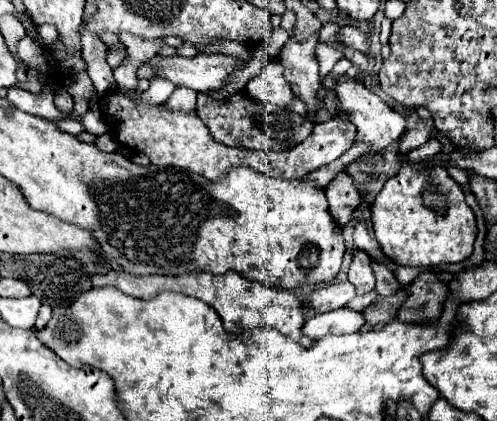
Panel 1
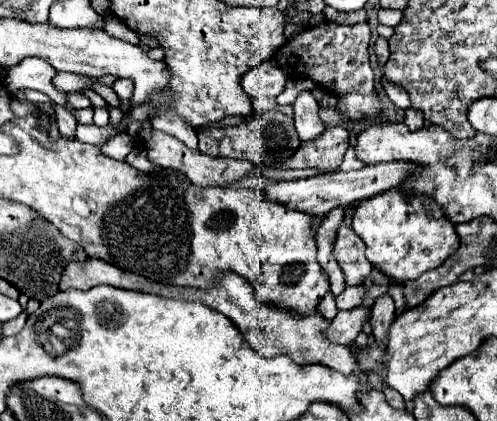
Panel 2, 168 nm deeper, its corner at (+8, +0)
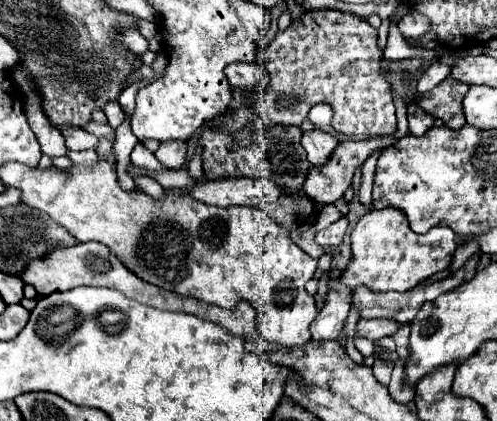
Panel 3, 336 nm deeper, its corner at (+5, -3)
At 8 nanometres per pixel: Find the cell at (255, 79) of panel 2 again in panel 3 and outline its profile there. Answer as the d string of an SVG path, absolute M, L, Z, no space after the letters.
M231 63L225 69L225 75L227 75L229 83L241 91L255 89L257 85L267 85L267 81L269 81L265 67L259 63Z

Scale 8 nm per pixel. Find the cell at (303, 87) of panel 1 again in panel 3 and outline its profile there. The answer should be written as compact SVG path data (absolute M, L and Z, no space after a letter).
M311 129L311 131L303 131L301 145L307 151L309 163L311 165L321 165L329 159L333 149L337 147L337 137L325 133L325 131L319 131L319 129Z

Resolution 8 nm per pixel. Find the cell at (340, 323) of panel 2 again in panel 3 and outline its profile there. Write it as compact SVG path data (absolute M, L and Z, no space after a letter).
M359 319L355 339L365 337L365 339L375 341L375 339L393 335L397 327L399 327L399 323L393 321L393 319Z

